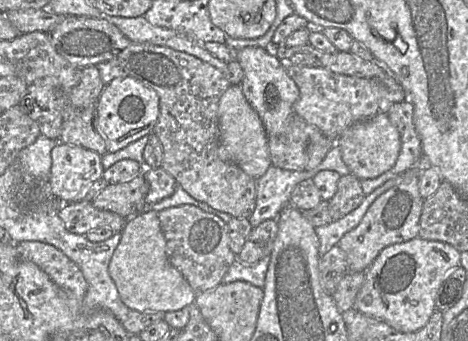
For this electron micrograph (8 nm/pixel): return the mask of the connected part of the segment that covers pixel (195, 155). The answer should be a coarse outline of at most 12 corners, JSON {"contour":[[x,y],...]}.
{"contour":[[106,18],[50,33],[79,68],[110,62],[153,89],[161,168],[235,218],[256,180],[218,156],[223,72],[133,42]]}

